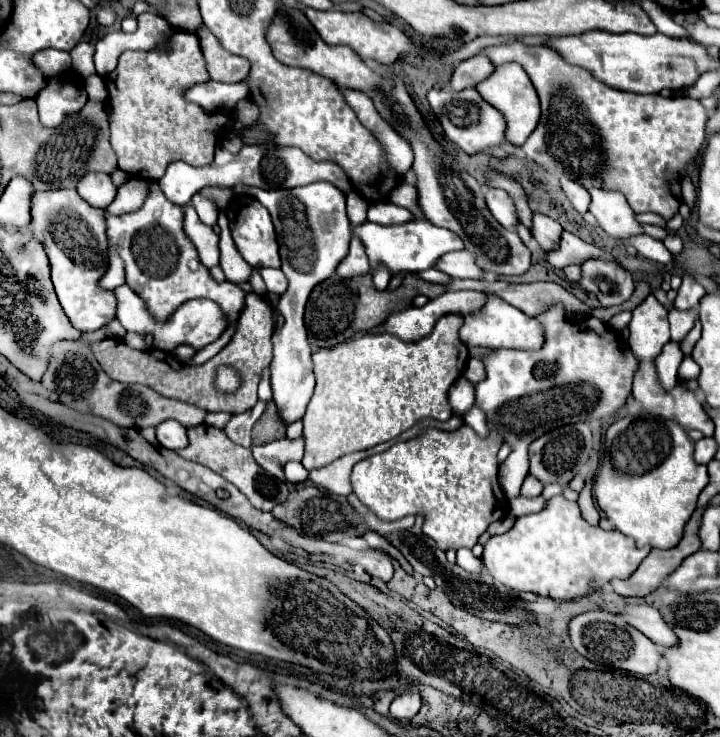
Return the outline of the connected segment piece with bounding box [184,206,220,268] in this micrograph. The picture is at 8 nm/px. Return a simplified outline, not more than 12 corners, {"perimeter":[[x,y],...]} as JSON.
{"perimeter":[[184,206],[184,232],[206,268],[220,258],[218,234]]}

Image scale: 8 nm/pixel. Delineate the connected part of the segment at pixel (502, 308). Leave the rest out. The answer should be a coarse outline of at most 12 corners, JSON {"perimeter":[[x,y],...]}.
{"perimeter":[[486,292],[484,314],[464,318],[464,344],[536,350],[534,318]]}

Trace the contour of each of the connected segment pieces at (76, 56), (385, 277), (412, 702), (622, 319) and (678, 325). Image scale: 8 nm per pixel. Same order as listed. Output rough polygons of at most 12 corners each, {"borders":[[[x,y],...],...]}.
{"borders":[[[80,42],[70,50],[74,72],[94,74],[94,44]],[[382,266],[374,272],[374,288],[386,290],[390,272]],[[418,694],[398,696],[390,704],[394,720],[410,720],[420,710]],[[633,310],[614,315],[609,325],[620,331],[631,320]],[[670,310],[670,340],[680,342],[694,320],[698,310],[688,312]]]}

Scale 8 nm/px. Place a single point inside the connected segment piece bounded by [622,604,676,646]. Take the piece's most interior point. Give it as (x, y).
(647, 620)

